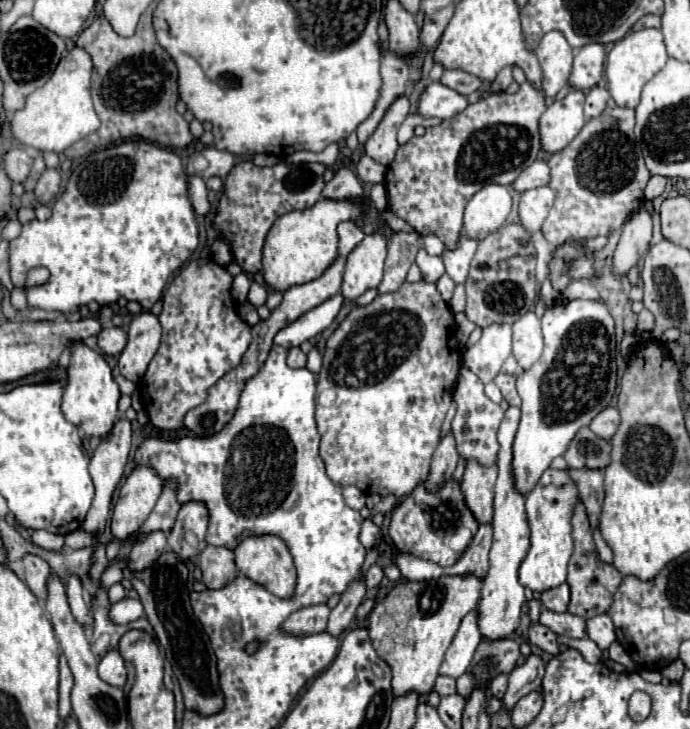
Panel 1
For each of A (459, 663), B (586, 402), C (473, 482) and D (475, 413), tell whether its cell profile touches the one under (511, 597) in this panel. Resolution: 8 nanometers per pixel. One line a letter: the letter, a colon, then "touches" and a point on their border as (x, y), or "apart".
A: touches (477, 624)
B: touches (512, 456)
C: touches (494, 493)
D: touches (498, 441)

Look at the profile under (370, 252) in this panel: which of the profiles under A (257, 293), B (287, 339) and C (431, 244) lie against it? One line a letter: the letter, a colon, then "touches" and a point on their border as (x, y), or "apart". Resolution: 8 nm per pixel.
A: apart
B: touches (342, 299)
C: apart

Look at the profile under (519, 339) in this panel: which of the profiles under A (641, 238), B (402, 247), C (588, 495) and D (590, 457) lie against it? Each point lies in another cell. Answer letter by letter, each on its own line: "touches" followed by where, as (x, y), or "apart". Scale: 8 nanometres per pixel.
A: apart
B: apart
C: apart
D: apart

